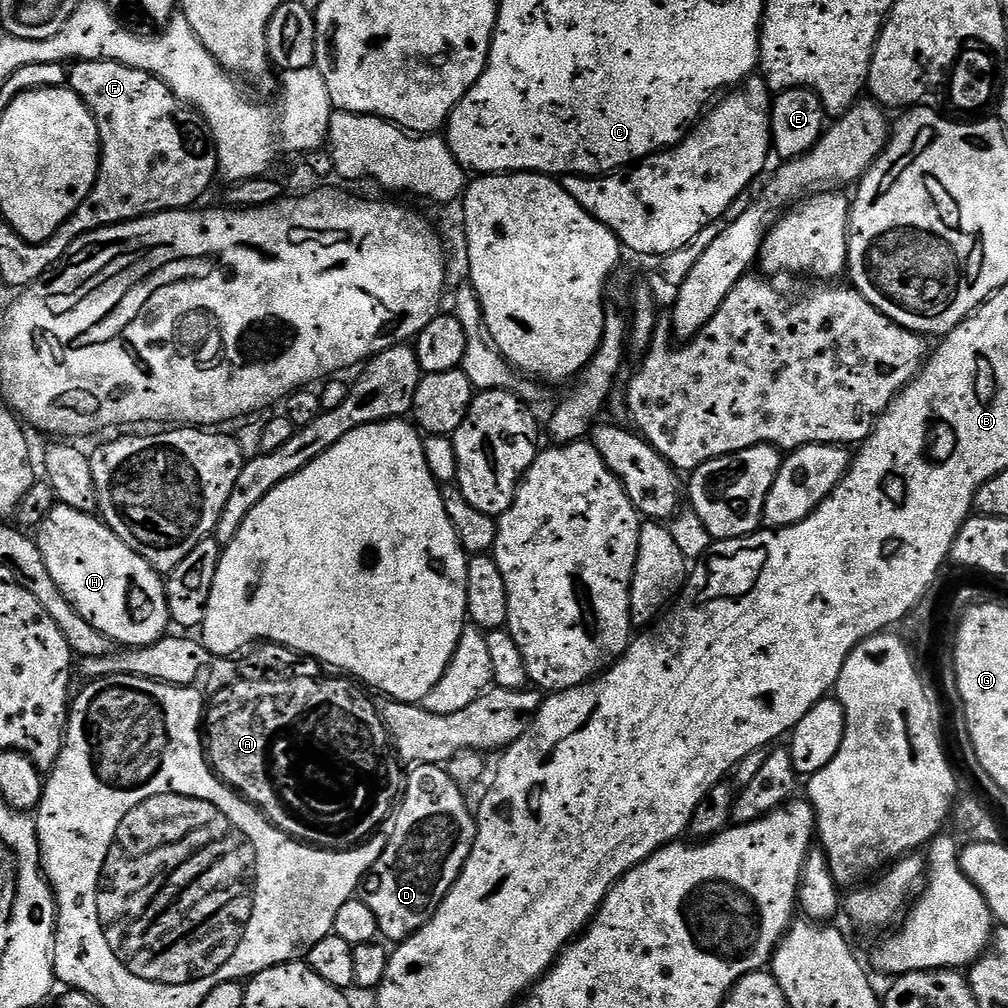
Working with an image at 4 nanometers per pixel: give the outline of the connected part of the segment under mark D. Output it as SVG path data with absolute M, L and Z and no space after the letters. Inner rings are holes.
M418 764L411 771L409 776L407 773L406 783L402 788L403 799L399 801L394 812L396 825L393 826L388 841L383 841L380 857L364 877L362 885L362 900L377 918L379 935L385 941L392 940L391 942L410 938L418 929L426 926L426 922L436 913L438 906L459 878L476 841L476 818L473 809L468 809L468 800L464 797L465 789L456 783L451 771L439 764Z

